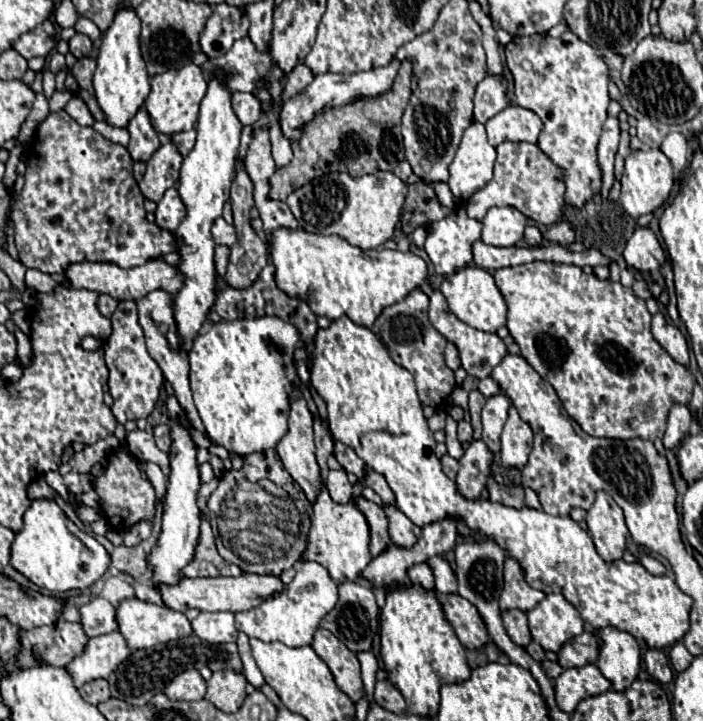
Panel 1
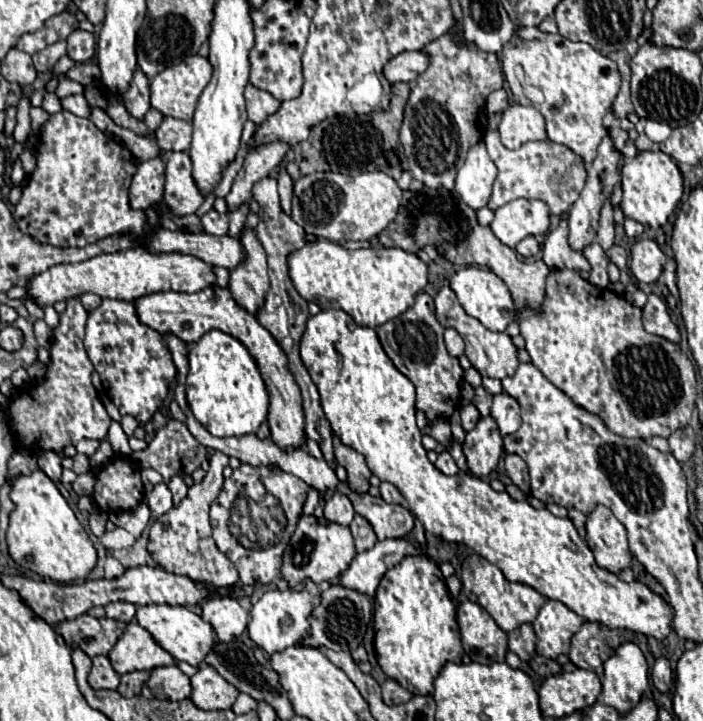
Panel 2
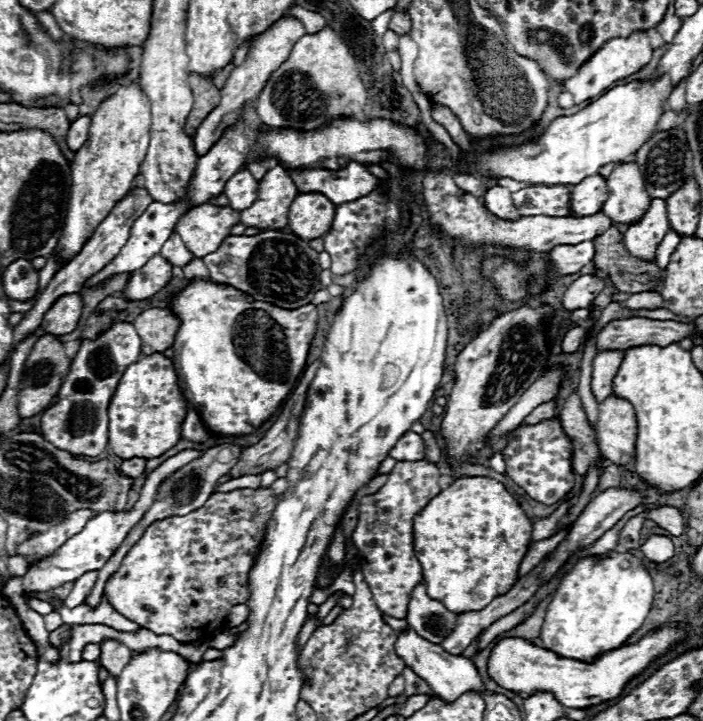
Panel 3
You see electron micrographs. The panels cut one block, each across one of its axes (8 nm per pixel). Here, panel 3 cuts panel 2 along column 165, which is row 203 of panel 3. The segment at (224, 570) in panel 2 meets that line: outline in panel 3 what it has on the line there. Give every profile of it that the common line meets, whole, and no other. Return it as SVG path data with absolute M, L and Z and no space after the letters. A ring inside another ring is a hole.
M544 186L544 188L522 188L512 192L512 202L520 214L536 216L570 216L570 196L566 186Z

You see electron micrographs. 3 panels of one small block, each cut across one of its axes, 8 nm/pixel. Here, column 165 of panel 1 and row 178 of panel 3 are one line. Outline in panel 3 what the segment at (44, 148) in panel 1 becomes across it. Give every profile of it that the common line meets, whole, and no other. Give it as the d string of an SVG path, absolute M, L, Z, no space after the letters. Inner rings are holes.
M238 170L224 186L224 194L228 196L228 202L236 210L244 210L252 206L252 202L258 198L258 182L252 178L248 170Z

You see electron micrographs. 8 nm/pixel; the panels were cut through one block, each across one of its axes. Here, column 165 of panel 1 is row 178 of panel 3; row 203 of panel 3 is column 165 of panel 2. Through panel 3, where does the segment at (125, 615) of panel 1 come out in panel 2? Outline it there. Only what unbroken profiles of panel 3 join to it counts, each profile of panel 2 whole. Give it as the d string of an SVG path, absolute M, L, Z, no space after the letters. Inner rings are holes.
M168 604L164 606L140 606L136 612L136 622L146 628L152 638L166 650L170 652L176 660L184 660L192 666L202 664L202 656L210 652L214 644L214 630L210 624L206 624L198 614L194 614L188 608L170 608Z

